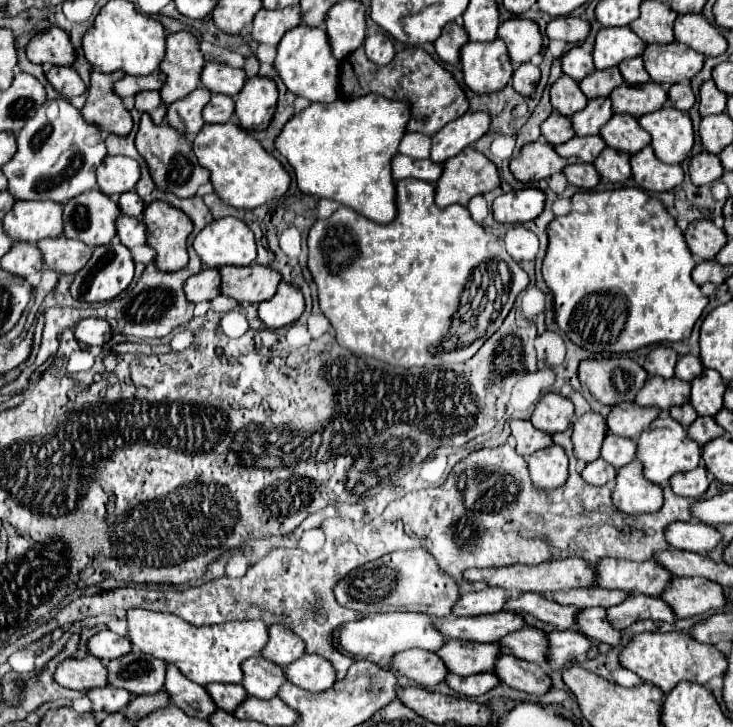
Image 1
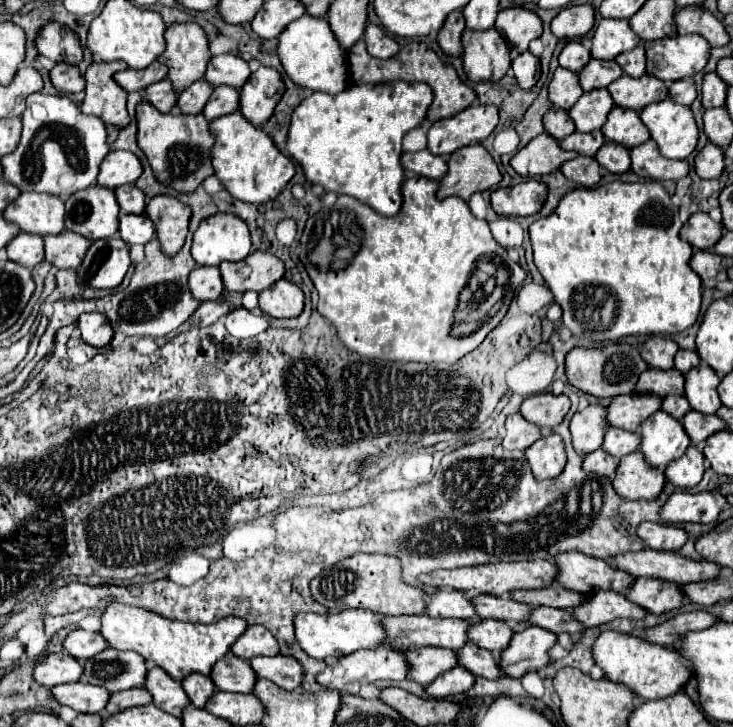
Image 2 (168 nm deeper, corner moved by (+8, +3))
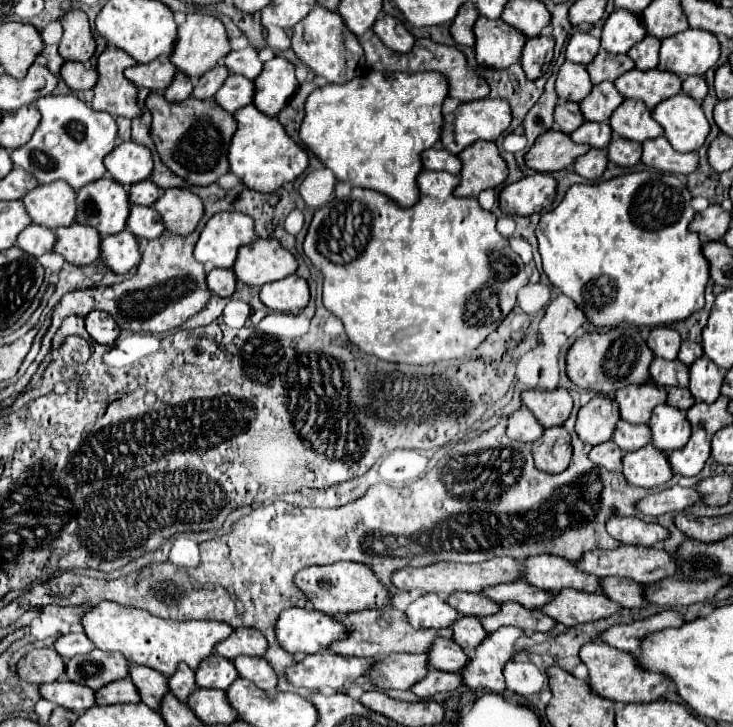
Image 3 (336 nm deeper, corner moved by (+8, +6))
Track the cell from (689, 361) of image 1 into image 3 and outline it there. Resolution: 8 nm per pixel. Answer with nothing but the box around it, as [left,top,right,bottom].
[678,341,704,365]

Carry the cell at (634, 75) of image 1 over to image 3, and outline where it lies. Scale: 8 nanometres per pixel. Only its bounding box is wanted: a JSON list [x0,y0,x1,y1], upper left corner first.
[628,35,662,69]

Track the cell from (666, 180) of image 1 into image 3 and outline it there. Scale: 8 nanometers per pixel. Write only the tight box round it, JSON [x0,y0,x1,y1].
[642,137,698,173]

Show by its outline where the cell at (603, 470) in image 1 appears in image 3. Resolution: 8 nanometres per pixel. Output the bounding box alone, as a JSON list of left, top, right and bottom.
[588,441,624,471]

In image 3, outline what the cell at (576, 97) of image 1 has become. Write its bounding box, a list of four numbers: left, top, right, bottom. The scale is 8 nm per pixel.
[556,61,592,101]

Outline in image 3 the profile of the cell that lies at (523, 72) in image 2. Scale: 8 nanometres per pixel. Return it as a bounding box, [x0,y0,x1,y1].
[522,35,554,79]

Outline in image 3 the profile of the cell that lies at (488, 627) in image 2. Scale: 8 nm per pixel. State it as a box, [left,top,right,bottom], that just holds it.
[450,617,488,653]

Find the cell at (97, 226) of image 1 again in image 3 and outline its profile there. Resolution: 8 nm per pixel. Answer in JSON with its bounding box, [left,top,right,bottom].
[76,177,130,235]

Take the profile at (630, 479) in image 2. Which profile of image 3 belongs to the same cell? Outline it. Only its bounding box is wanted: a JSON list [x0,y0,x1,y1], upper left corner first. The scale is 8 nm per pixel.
[624,445,672,487]

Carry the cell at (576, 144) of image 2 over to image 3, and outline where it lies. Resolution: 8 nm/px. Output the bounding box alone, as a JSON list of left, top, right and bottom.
[570,121,612,149]

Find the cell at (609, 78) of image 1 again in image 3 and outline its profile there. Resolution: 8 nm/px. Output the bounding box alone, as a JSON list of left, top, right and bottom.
[586,49,634,85]

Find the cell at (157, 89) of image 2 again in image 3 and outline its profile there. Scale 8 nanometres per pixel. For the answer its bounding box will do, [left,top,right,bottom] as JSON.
[164,71,194,103]

